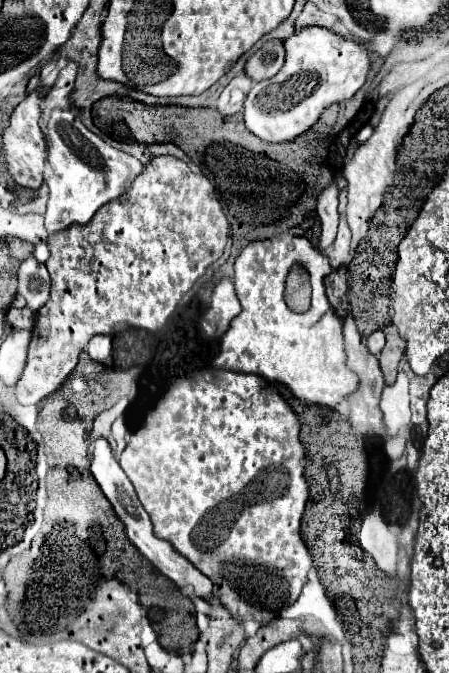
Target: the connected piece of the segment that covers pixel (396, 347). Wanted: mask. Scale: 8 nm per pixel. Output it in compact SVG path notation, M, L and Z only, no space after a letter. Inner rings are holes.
M389 333L387 335L387 343L385 349L379 355L379 363L381 363L381 371L385 375L385 383L393 385L395 377L397 377L397 367L399 361L403 359L403 351L405 351L405 339L399 337L397 333Z

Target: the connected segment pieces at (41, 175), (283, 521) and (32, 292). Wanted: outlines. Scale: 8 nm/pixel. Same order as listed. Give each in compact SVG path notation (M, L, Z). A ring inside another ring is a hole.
M43 87L35 89L33 93L29 93L29 97L17 105L17 109L11 115L9 127L5 129L3 137L5 137L5 161L9 167L11 177L15 179L17 185L27 187L27 189L39 189L39 185L45 179L45 161L47 161L47 141L45 135L39 127L41 121L41 103L45 101L47 91Z
M203 367L191 373L185 373L179 377L179 381L175 379L169 385L167 393L157 403L157 409L151 409L147 413L143 425L131 435L127 449L119 455L119 465L123 467L127 477L131 479L139 501L143 503L145 511L149 513L149 517L153 521L155 535L159 539L169 541L177 551L181 551L181 555L189 557L191 563L199 571L203 571L203 575L207 575L213 581L215 591L219 591L221 603L231 611L233 617L237 617L237 621L253 619L253 621L259 621L265 625L271 619L275 619L279 609L297 601L301 587L307 579L307 571L311 569L311 563L313 563L311 555L309 555L309 551L301 539L301 517L305 511L305 503L309 499L309 487L307 487L307 481L303 477L305 451L303 451L303 445L299 441L299 427L301 427L299 419L291 411L287 401L263 377L247 375L247 373L233 373L233 371L223 369L204 369ZM249 567L253 567L255 573L249 573Z
M29 257L19 267L19 295L27 299L27 307L37 311L49 299L51 277L45 263L39 263L35 257Z

